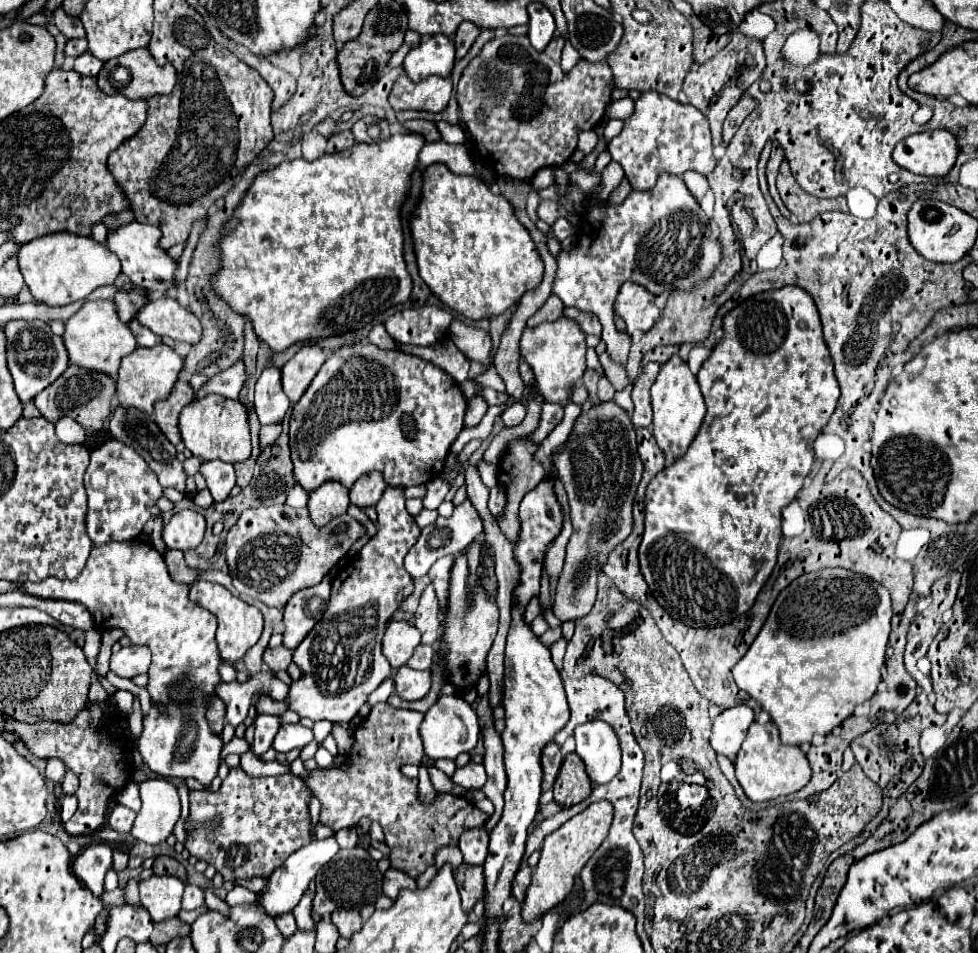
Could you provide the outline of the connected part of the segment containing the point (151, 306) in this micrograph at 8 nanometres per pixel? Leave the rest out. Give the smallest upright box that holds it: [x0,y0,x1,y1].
[137,296,203,344]

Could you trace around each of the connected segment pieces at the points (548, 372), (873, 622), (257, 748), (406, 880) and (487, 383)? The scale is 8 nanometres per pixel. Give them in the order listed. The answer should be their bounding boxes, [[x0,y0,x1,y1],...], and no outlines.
[[519,316,587,404],[733,568,893,746],[253,716,281,756],[383,868,417,900],[475,368,505,392]]

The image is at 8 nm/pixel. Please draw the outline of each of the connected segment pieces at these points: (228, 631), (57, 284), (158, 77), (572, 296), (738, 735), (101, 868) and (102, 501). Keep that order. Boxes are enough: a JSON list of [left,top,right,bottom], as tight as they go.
[[189,582,263,662],[19,232,121,306],[97,48,177,100],[553,174,721,366],[711,704,753,760],[73,844,113,896],[85,440,163,546]]

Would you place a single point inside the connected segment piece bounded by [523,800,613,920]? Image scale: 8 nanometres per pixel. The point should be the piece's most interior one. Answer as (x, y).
(566, 851)

